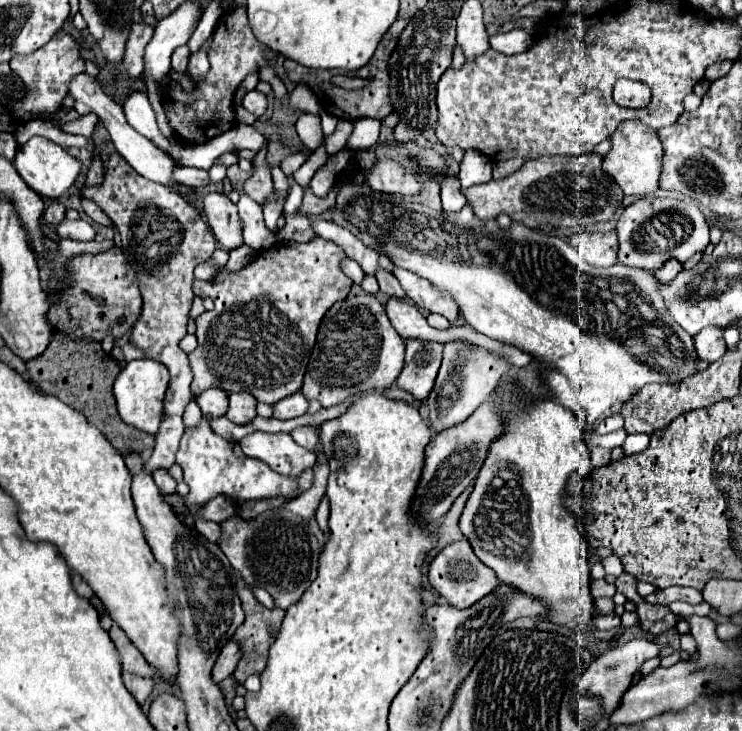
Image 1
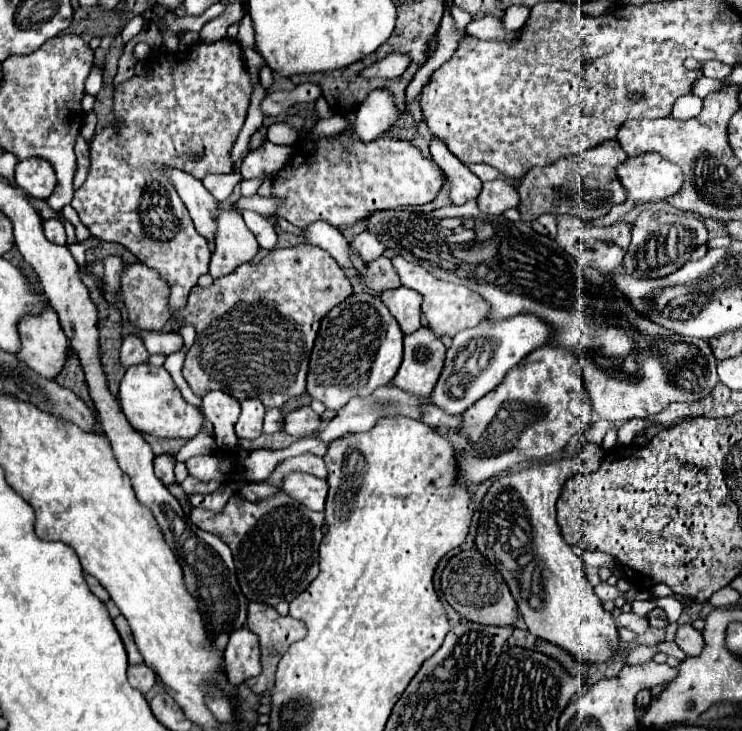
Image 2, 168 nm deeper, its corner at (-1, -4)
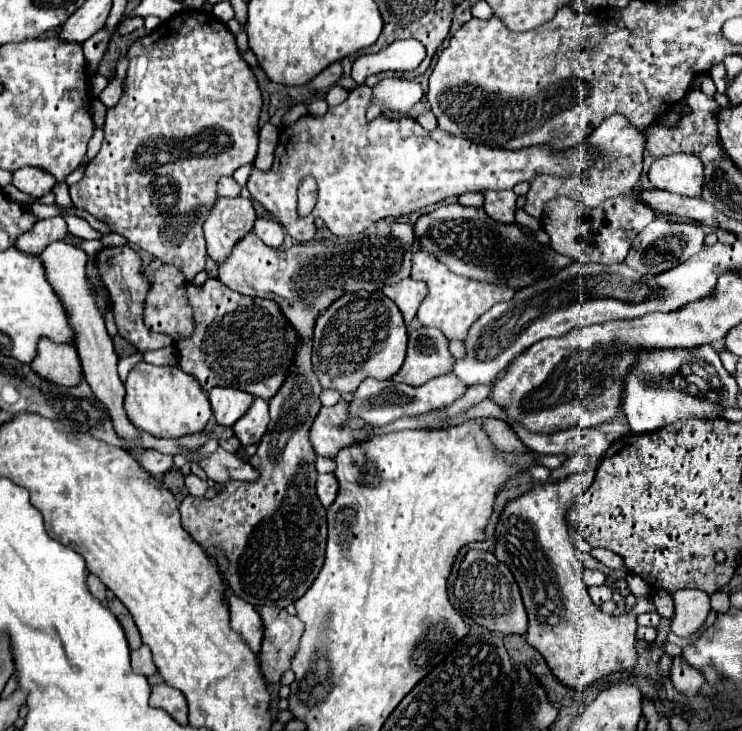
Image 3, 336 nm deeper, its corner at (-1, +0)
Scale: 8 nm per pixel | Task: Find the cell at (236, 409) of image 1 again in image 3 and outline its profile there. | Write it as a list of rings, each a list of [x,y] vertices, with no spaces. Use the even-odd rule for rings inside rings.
[[[255,398],[247,414],[233,424],[233,430],[235,436],[241,440],[241,444],[249,446],[255,444],[265,434],[267,424],[269,424],[269,406],[263,398]]]

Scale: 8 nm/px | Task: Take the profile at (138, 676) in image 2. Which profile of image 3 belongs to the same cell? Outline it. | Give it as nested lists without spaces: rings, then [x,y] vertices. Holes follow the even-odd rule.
[[[143,644],[139,650],[133,650],[131,652],[131,666],[133,666],[133,670],[137,672],[137,674],[141,674],[141,676],[153,676],[157,670],[155,670],[155,664],[153,664],[153,660],[151,660],[151,652],[149,652],[149,648]]]

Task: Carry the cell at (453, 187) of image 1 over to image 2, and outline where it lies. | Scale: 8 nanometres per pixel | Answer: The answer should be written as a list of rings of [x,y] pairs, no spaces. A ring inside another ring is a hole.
[[[433,138],[429,144],[431,156],[439,166],[445,170],[451,186],[451,200],[453,204],[465,204],[479,196],[481,180],[463,164],[459,162],[447,148],[447,144],[439,138]]]

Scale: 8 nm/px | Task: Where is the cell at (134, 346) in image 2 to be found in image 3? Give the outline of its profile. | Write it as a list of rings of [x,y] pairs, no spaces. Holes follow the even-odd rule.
[[[137,352],[137,354],[133,354],[132,356],[119,359],[117,369],[118,374],[120,375],[119,377],[123,383],[127,379],[131,367],[134,367],[135,364],[141,362],[142,360],[143,354],[141,354],[141,352]]]

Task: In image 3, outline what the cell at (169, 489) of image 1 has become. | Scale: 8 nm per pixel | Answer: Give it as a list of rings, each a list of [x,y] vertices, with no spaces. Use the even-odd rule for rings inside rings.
[[[147,450],[141,458],[141,466],[149,472],[149,474],[165,474],[173,468],[173,456],[171,454],[161,454],[157,450]]]

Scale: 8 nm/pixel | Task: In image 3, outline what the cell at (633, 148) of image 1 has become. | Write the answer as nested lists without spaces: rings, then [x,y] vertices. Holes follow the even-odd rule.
[[[673,154],[657,158],[647,170],[649,182],[657,190],[669,190],[681,196],[701,196],[703,164],[691,154]]]

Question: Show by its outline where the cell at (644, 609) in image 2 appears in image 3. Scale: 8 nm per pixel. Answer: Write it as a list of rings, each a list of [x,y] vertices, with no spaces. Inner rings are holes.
[[[589,462],[583,472],[569,474],[559,482],[537,484],[533,490],[513,498],[505,504],[497,528],[495,528],[495,550],[493,554],[503,560],[513,572],[523,604],[529,616],[527,642],[537,648],[553,674],[567,686],[585,690],[595,680],[633,668],[637,662],[635,652],[635,618],[641,613],[655,610],[651,598],[651,588],[644,580],[628,574],[625,581],[637,604],[629,612],[619,616],[605,614],[597,608],[583,582],[584,566],[575,554],[575,546],[569,538],[569,526],[565,520],[569,504],[577,498],[595,478],[595,462]]]

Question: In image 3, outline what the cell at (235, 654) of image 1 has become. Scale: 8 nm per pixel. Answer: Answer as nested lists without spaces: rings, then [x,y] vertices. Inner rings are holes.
[[[229,596],[229,612],[231,612],[231,628],[243,636],[245,644],[251,648],[253,654],[261,650],[261,640],[263,640],[263,624],[261,616],[249,602]]]

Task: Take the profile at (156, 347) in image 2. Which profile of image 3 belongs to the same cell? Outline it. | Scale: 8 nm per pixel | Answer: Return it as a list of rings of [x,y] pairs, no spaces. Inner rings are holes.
[[[117,246],[117,248],[103,248],[97,258],[97,268],[103,276],[103,282],[111,294],[113,300],[113,312],[115,312],[115,322],[119,336],[123,336],[127,342],[131,342],[139,352],[147,350],[159,350],[165,346],[173,344],[173,338],[161,334],[161,332],[151,332],[145,328],[143,321],[144,303],[149,290],[149,282],[141,272],[141,258],[139,254],[129,248],[129,246]]]

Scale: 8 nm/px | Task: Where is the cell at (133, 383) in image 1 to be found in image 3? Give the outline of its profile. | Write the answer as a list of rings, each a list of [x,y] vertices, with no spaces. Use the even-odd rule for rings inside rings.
[[[139,362],[125,380],[125,410],[137,430],[149,432],[155,438],[179,438],[183,434],[201,432],[211,418],[207,392],[201,390],[189,374],[179,366],[153,366]]]

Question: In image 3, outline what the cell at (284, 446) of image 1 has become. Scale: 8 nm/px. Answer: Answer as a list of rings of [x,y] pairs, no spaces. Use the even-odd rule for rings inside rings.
[[[319,474],[317,476],[315,490],[317,490],[317,498],[327,508],[335,500],[335,494],[337,494],[337,478],[333,474]]]

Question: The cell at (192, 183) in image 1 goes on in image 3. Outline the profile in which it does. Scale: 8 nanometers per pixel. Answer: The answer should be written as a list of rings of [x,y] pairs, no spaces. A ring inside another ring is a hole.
[[[225,176],[225,178],[221,178],[221,180],[217,182],[217,194],[219,194],[219,196],[235,198],[235,196],[239,196],[239,192],[241,192],[241,186],[239,186],[231,176]]]

